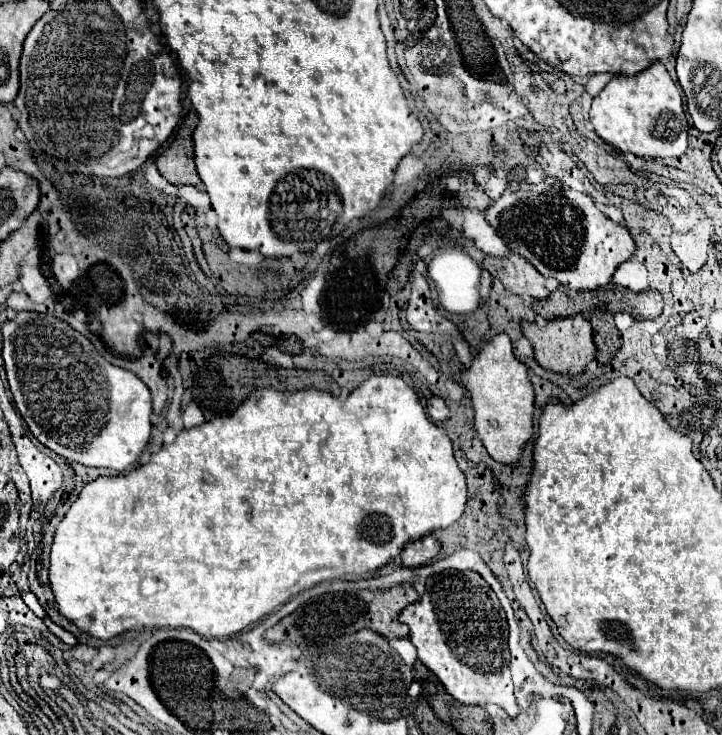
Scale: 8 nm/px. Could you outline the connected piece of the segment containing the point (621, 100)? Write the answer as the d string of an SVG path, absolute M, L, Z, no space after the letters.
M653 62L653 66L635 76L613 76L599 96L593 98L589 116L597 136L615 144L621 152L643 158L667 158L681 156L687 150L687 118L681 92L663 62Z

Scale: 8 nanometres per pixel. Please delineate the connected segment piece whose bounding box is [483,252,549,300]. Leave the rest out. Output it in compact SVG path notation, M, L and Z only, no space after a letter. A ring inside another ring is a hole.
M511 252L503 258L499 256L485 256L483 268L489 270L491 276L499 278L503 286L523 298L547 298L549 292L545 288L545 278L539 274L539 270L521 258L517 252Z

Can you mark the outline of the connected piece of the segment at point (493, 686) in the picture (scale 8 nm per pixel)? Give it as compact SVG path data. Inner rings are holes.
M445 570L441 574L429 576L425 592L413 604L409 604L399 620L409 626L409 638L417 648L419 660L443 682L445 690L463 704L497 704L513 718L519 714L519 706L513 694L513 682L509 674L509 650L507 650L507 622L505 610L491 590L491 586L481 578L481 574L467 570Z

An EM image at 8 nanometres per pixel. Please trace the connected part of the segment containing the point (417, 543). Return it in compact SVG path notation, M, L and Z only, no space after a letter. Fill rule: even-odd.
M433 536L417 538L413 542L407 542L399 554L403 566L423 566L427 564L435 554L439 552L439 542Z

